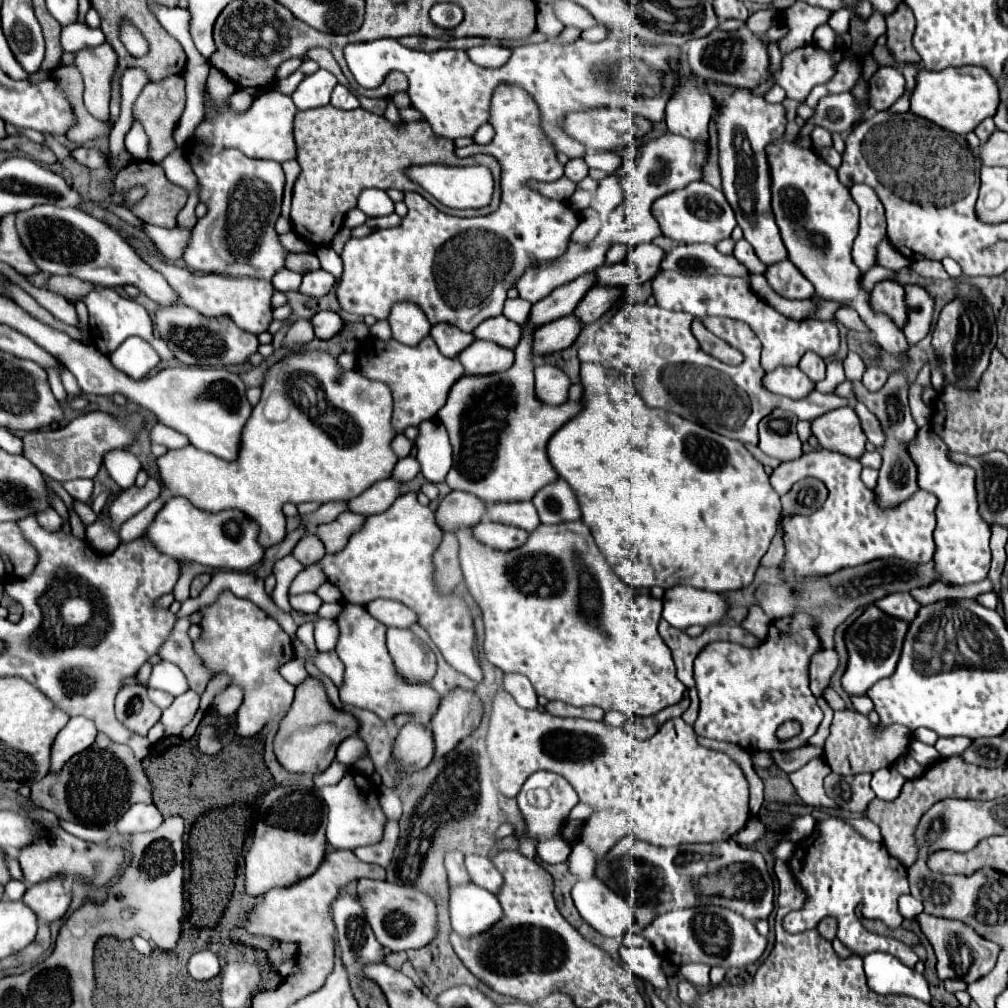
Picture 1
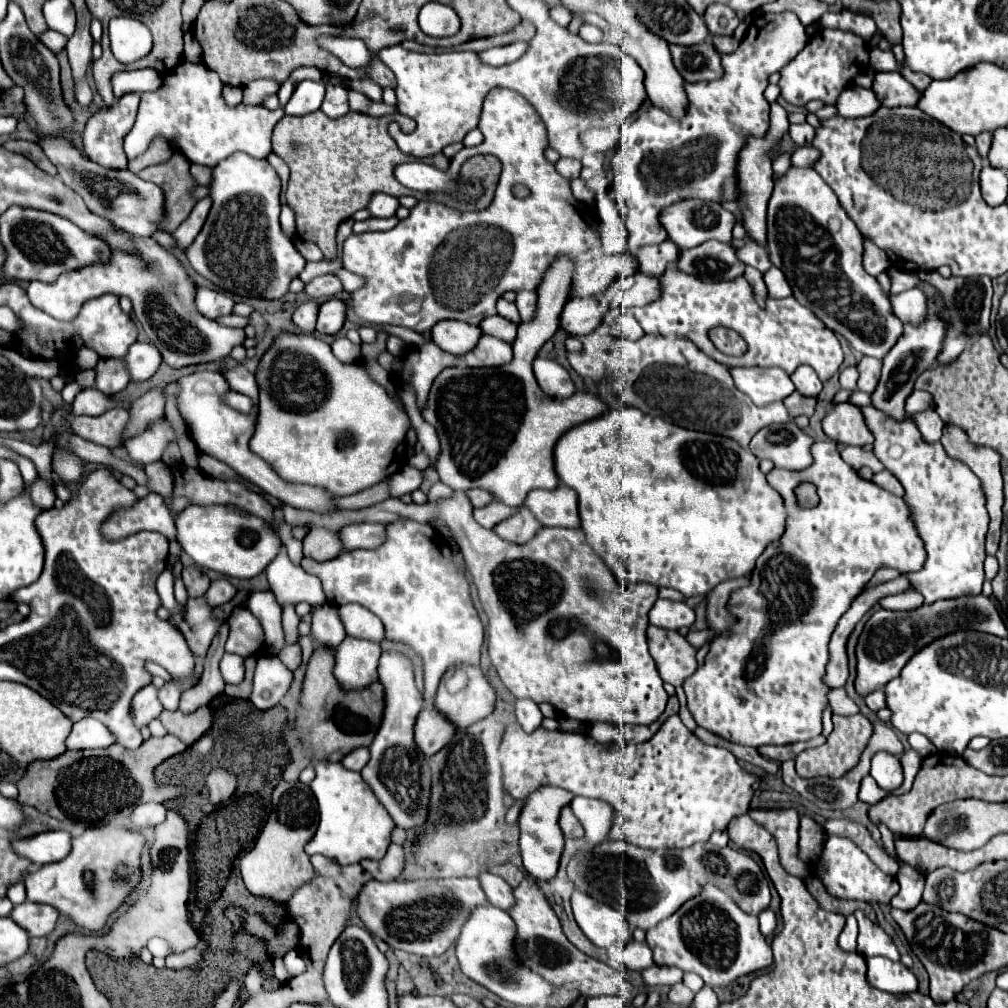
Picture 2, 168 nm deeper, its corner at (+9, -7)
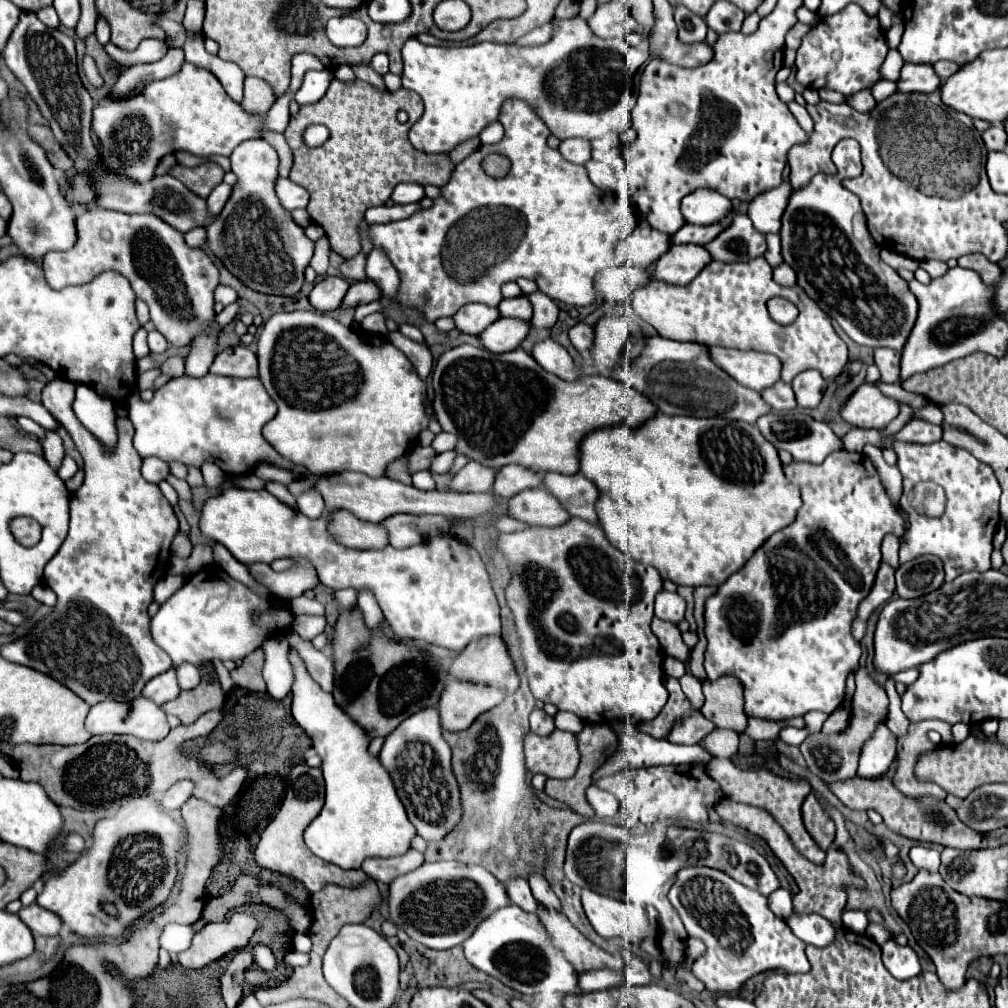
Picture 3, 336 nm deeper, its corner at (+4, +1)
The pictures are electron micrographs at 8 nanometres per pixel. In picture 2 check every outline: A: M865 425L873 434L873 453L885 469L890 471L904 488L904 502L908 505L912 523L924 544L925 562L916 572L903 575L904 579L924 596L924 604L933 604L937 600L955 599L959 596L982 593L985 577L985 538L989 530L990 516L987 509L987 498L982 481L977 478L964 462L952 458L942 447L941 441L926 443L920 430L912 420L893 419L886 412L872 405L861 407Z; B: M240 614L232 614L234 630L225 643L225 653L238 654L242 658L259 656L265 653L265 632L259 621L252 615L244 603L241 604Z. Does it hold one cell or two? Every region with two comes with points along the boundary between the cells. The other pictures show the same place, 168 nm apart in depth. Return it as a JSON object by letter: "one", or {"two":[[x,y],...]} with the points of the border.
{"A":"one","B":"one"}

